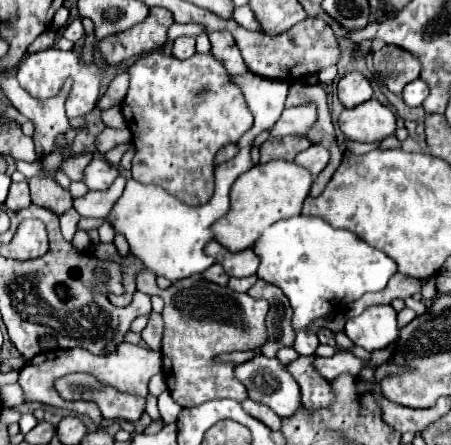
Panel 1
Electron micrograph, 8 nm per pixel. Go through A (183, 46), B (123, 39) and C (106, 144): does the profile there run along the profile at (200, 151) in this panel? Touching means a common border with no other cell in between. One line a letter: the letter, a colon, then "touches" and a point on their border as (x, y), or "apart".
A: touches (183, 59)
B: touches (149, 51)
C: touches (130, 132)

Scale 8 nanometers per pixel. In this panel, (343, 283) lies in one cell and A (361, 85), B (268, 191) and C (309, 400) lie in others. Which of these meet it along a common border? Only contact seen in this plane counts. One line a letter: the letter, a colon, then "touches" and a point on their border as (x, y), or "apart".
A: apart
B: touches (271, 224)
C: touches (306, 355)

